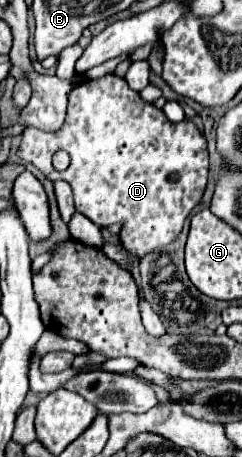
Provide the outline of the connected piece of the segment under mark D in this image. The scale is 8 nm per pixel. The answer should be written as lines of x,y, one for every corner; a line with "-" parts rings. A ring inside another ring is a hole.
106,75
94,81
82,81
70,93
68,113
62,129
54,133
24,131
18,157
38,167
52,181
56,179
68,181
74,191
76,211
86,215
92,223
96,225
122,223
124,227
120,231
120,241
136,257
142,257
176,239
176,235
182,231
184,219
200,203
208,179
206,139
196,129
196,125
192,121
182,121
178,125
170,123
160,109
156,109
152,103
146,103
136,91
128,87
124,79
116,75
-
60,149
68,151
72,159
70,167
62,173
52,167
52,155
-
170,173
178,173
180,179
170,181
168,179
-
174,185
184,185
184,201
176,201
180,199
178,193
180,187

